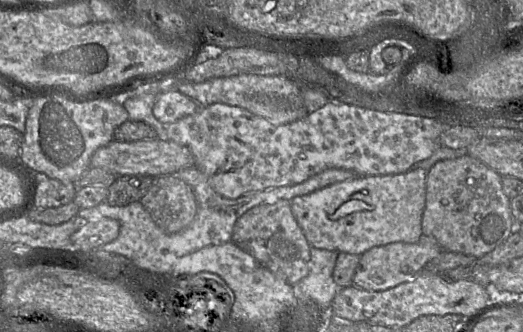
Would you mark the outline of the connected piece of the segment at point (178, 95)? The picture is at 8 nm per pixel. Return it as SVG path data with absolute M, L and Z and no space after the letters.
M167 89L156 95L152 112L163 124L170 124L177 120L195 114L200 106L192 98L177 89Z

